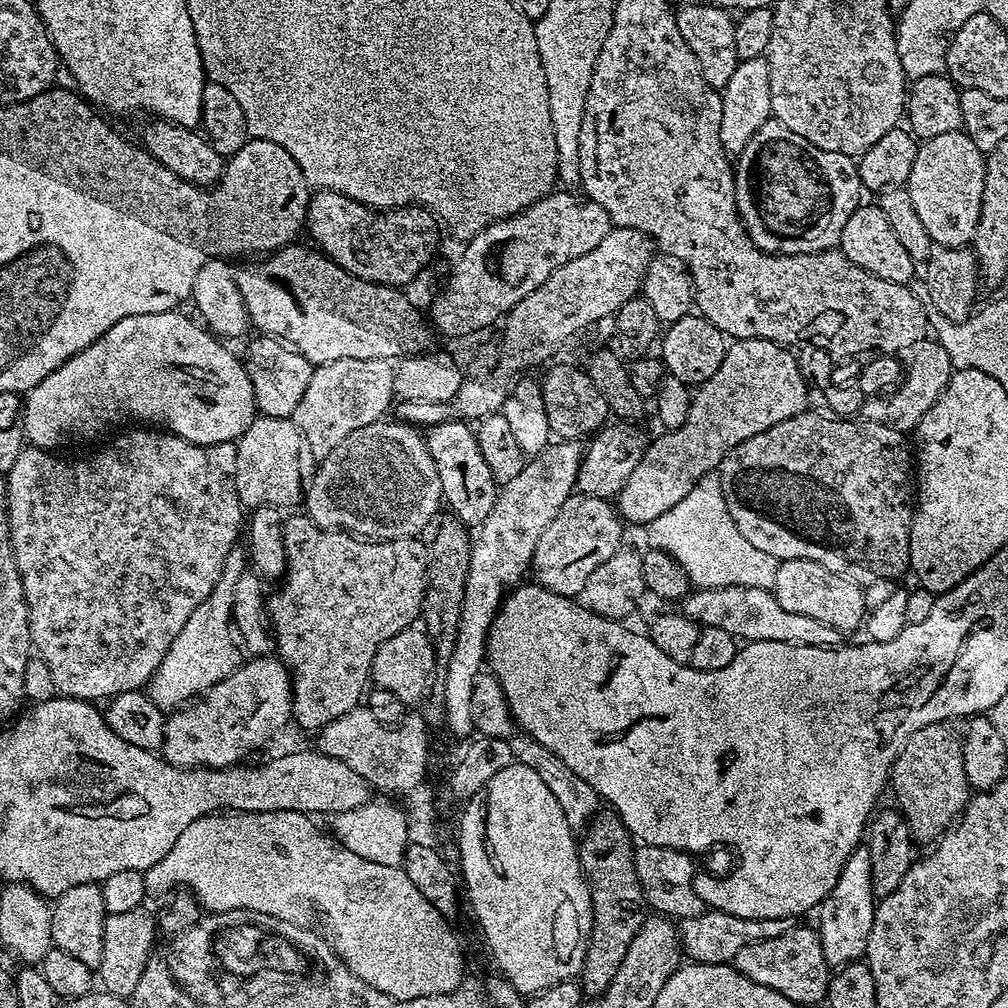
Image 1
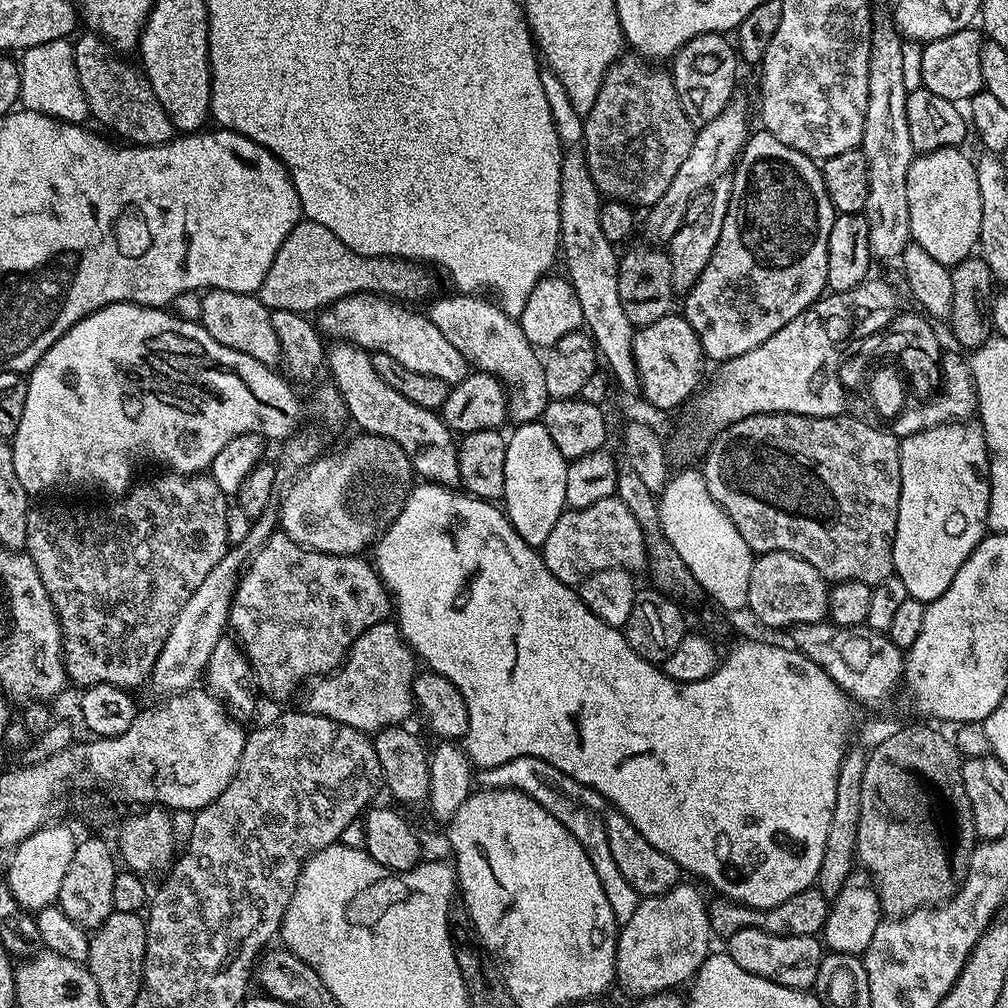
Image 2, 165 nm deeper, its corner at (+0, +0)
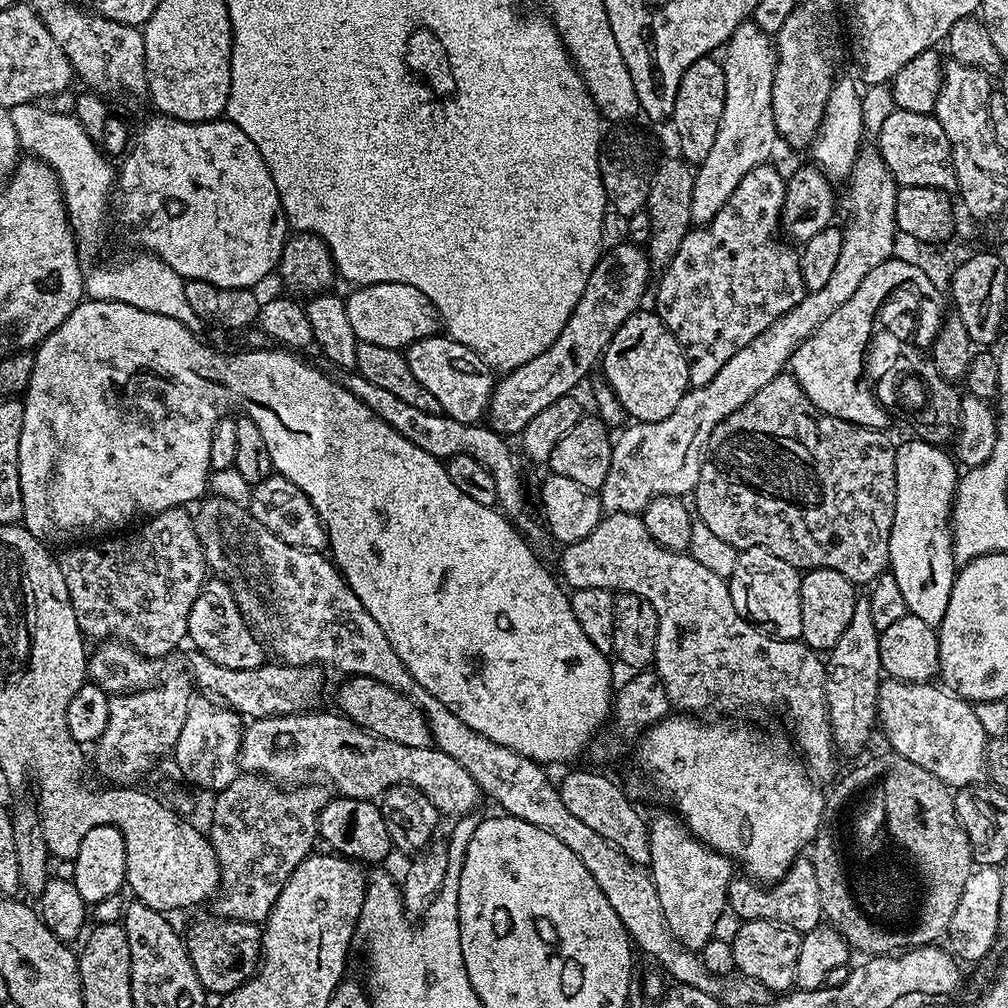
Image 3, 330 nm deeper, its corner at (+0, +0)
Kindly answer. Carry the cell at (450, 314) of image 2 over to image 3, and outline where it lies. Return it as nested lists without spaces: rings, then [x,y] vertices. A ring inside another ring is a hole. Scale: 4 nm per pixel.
[[[386,282],[356,286],[351,291],[344,301],[345,310],[351,329],[361,344],[404,350],[415,340],[435,336],[441,331],[442,321],[436,307],[422,290],[414,290],[414,286]]]

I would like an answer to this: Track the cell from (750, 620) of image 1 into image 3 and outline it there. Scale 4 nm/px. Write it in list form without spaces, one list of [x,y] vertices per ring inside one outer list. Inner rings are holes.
[[[885,679],[878,690],[878,724],[888,738],[887,747],[930,771],[952,790],[985,779],[989,737],[978,722],[975,707],[939,683],[915,684]]]

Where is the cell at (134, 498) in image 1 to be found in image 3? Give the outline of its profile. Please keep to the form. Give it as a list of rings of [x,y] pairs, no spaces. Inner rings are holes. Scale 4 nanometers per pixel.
[[[184,508],[157,512],[155,516],[145,519],[137,532],[125,531],[101,539],[97,548],[91,548],[91,543],[84,542],[79,546],[65,547],[68,549],[59,553],[62,578],[66,578],[66,590],[70,594],[80,631],[85,637],[92,639],[93,636],[96,642],[119,640],[143,656],[153,658],[165,658],[180,643],[185,643],[190,606],[206,584],[204,550],[196,536],[193,517],[186,513]]]

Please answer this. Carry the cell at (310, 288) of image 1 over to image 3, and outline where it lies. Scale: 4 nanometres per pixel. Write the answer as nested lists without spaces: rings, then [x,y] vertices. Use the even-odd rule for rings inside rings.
[[[447,334],[427,336],[415,340],[406,349],[408,365],[414,370],[414,378],[438,398],[440,412],[463,424],[475,424],[487,413],[488,400],[494,387],[494,373],[474,350],[462,346],[462,342]]]

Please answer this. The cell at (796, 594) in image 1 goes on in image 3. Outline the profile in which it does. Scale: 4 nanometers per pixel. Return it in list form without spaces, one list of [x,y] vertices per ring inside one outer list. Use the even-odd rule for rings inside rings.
[[[745,548],[734,562],[734,574],[726,579],[734,610],[755,628],[779,640],[800,640],[802,634],[801,569],[765,548]]]

